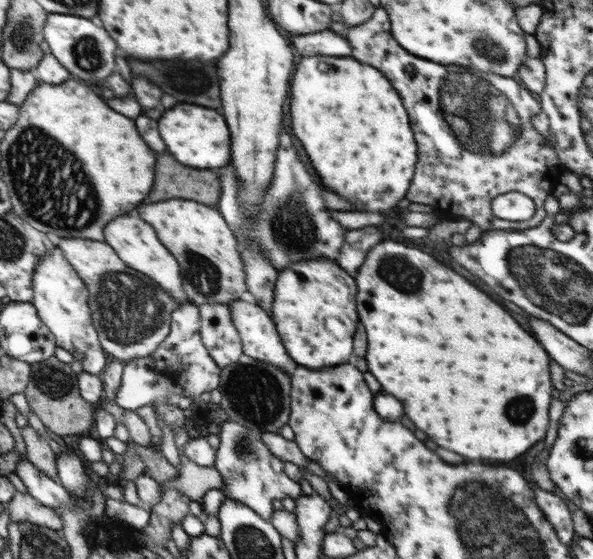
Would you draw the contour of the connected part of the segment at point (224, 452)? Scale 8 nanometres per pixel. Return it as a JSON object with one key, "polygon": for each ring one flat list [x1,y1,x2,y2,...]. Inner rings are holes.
{"polygon":[[228,420,221,424,220,444,216,451,214,468,223,476,226,497,240,501,250,507,259,517,270,521,273,515,273,501,303,496,301,486,291,480,283,471,283,460,275,457,261,439,262,431,245,427]]}

